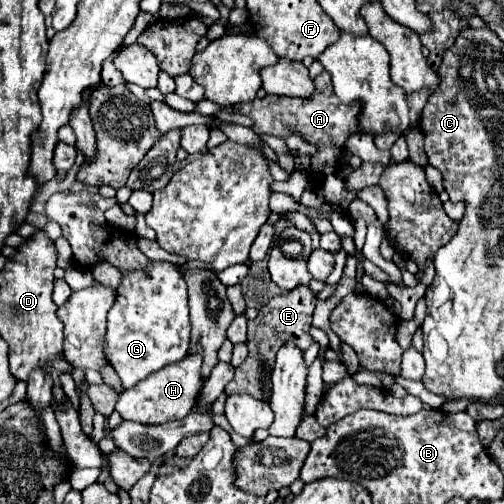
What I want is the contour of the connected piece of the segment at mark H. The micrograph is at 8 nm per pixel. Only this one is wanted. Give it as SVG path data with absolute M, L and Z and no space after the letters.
M197 348L195 354L187 354L183 360L179 360L179 364L169 364L167 368L153 372L151 376L135 384L135 388L129 388L119 396L117 412L125 420L133 420L141 424L163 424L163 422L185 418L195 406L195 400L203 386L201 364L203 364L203 348Z

